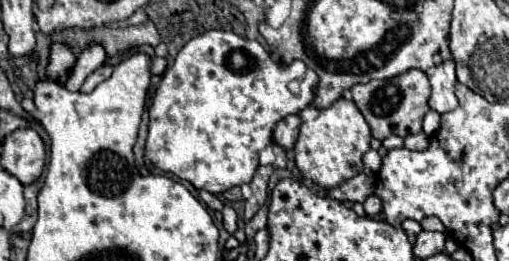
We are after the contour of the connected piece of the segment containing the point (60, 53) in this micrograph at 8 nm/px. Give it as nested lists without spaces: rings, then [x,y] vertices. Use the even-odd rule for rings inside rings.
[[[52,43],[50,45],[50,57],[46,65],[46,75],[52,81],[58,81],[64,73],[70,71],[70,67],[76,63],[76,53],[66,43]]]

